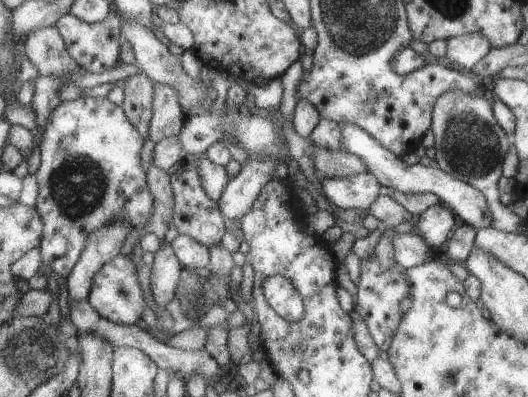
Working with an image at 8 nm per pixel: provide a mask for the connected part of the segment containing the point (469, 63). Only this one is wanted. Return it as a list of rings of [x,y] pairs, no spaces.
[[[482,34],[451,37],[446,42],[446,48],[448,50],[445,57],[469,73],[471,68],[492,50],[488,38],[484,38]]]

